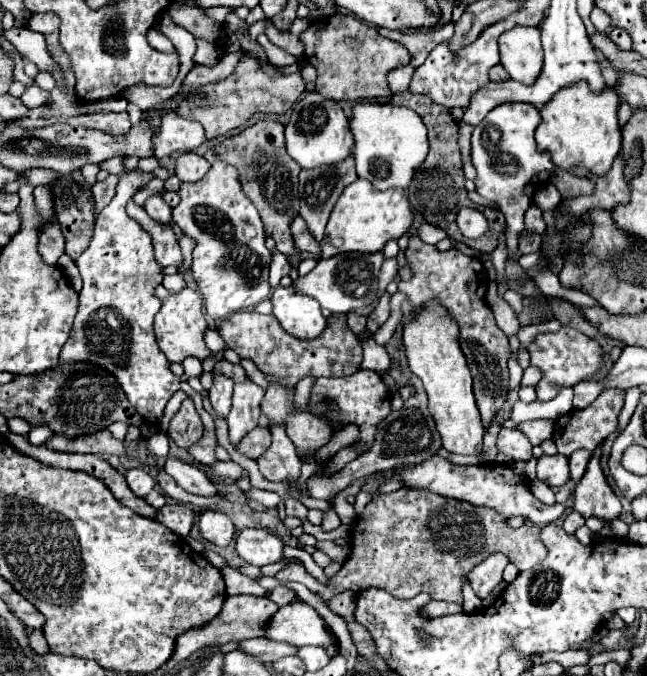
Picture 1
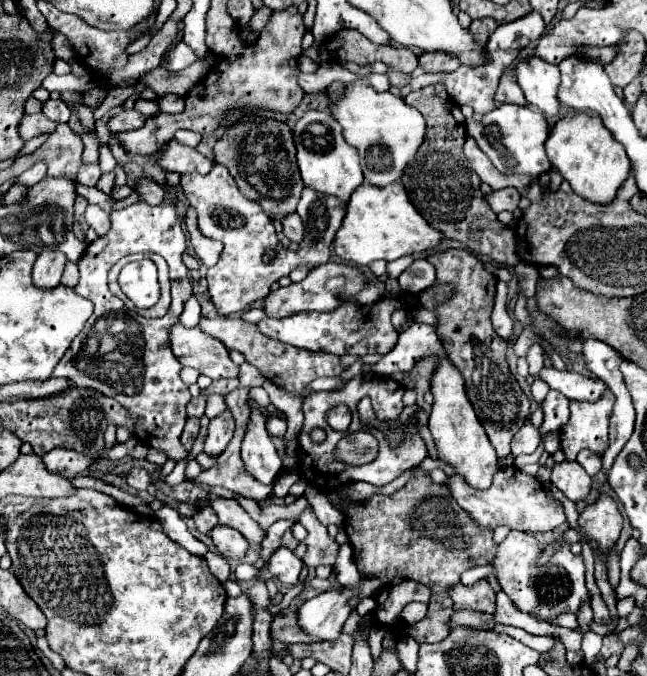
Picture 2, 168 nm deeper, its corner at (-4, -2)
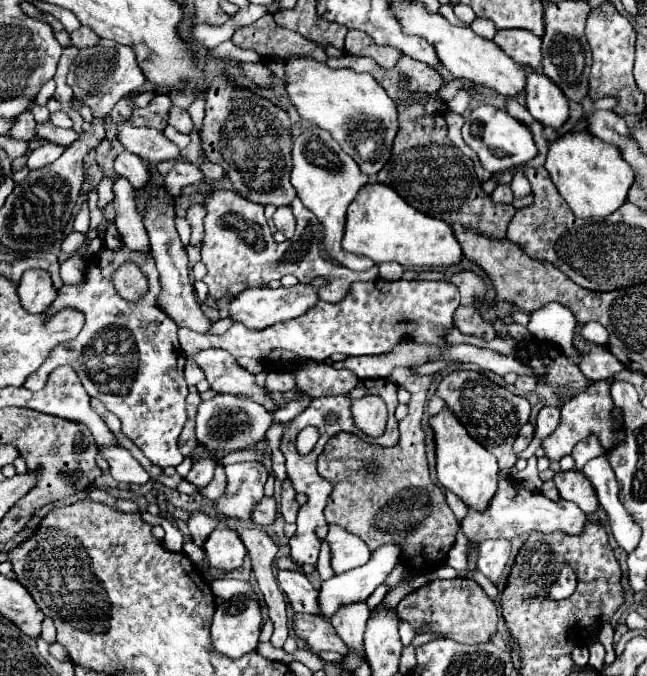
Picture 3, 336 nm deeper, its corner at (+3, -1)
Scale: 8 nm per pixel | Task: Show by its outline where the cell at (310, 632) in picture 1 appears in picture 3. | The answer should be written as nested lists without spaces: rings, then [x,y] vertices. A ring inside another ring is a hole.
[[[384,545],[384,547],[378,547],[376,551],[372,551],[372,555],[370,555],[366,565],[362,565],[358,569],[352,569],[352,571],[346,571],[346,573],[340,573],[340,575],[324,581],[322,589],[320,589],[320,609],[322,609],[322,615],[326,619],[330,619],[342,605],[356,603],[356,601],[366,601],[372,595],[372,591],[392,573],[392,569],[396,565],[400,565],[400,547]]]

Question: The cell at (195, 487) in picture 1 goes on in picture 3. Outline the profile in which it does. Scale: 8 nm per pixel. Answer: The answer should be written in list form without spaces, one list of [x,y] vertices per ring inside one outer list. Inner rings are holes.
[[[222,519],[222,525],[236,529],[248,549],[248,557],[252,559],[252,573],[254,573],[254,577],[258,581],[258,589],[266,601],[268,617],[274,623],[274,635],[272,635],[270,643],[274,647],[282,647],[288,637],[288,617],[286,617],[284,593],[280,591],[278,581],[272,573],[272,561],[276,557],[278,547],[262,529],[244,529],[238,525],[238,521],[232,521],[232,519]]]

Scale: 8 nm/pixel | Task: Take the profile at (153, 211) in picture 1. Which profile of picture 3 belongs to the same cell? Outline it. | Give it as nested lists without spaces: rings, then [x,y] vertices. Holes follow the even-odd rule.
[[[122,151],[120,155],[116,155],[114,169],[118,175],[124,175],[134,185],[134,189],[144,187],[150,181],[150,171],[146,163],[138,155],[132,155],[130,151]]]

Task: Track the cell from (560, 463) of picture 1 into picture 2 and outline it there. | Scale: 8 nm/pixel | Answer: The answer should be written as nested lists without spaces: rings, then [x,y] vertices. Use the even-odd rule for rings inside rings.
[[[557,462],[551,470],[551,484],[555,484],[569,500],[583,500],[589,494],[591,478],[577,462]]]

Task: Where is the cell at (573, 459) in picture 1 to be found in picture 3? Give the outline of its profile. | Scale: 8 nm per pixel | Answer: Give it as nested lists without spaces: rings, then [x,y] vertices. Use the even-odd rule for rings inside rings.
[[[588,435],[588,439],[582,439],[580,443],[576,443],[576,447],[572,449],[572,459],[576,461],[576,469],[582,471],[582,467],[594,459],[596,455],[604,455],[604,447],[600,445],[600,441],[596,439],[596,435]]]

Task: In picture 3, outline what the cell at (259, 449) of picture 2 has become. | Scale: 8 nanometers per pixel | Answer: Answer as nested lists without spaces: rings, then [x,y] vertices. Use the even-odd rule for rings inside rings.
[[[258,461],[226,465],[228,485],[220,499],[216,499],[216,509],[222,517],[250,521],[252,507],[264,497],[266,467]]]

